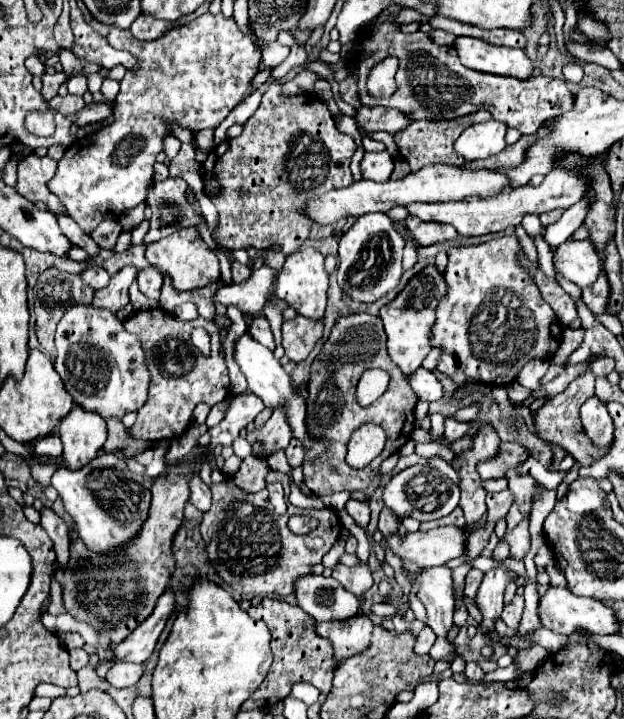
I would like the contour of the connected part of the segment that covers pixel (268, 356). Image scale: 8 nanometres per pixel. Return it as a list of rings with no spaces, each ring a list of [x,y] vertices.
[[[244,332],[236,342],[234,342],[234,360],[236,364],[240,366],[242,374],[246,376],[248,380],[248,392],[260,396],[264,400],[266,406],[270,408],[278,408],[282,404],[288,406],[288,416],[290,416],[290,422],[292,422],[292,430],[294,430],[294,438],[302,440],[302,444],[306,446],[306,458],[318,458],[324,450],[326,450],[326,442],[314,442],[308,434],[306,434],[306,424],[304,424],[304,418],[306,418],[306,404],[302,398],[296,398],[294,396],[294,386],[292,386],[292,380],[290,376],[284,372],[284,368],[280,366],[280,362],[274,358],[272,350],[262,346],[258,340],[254,340],[248,332]]]

